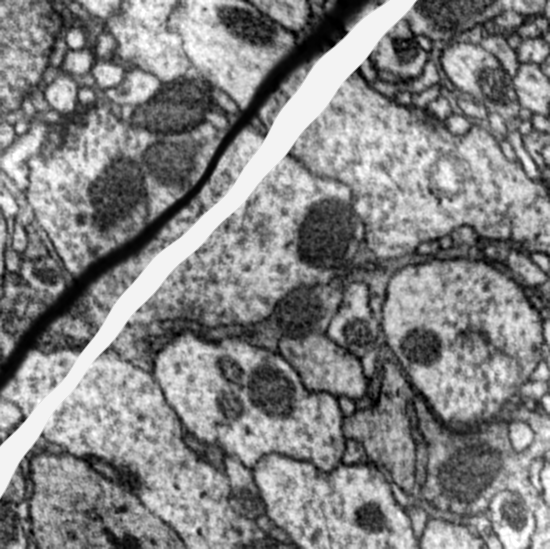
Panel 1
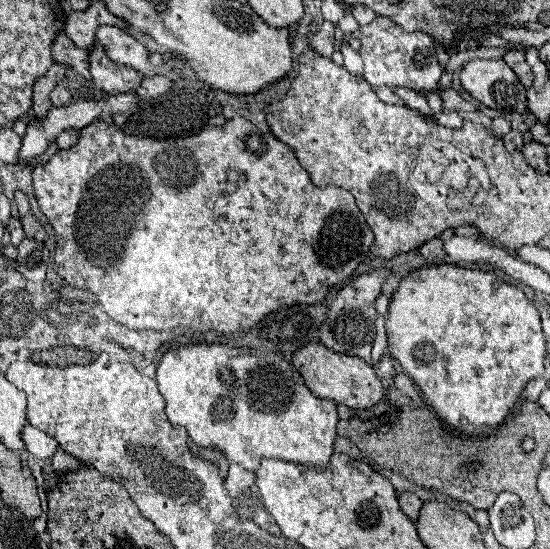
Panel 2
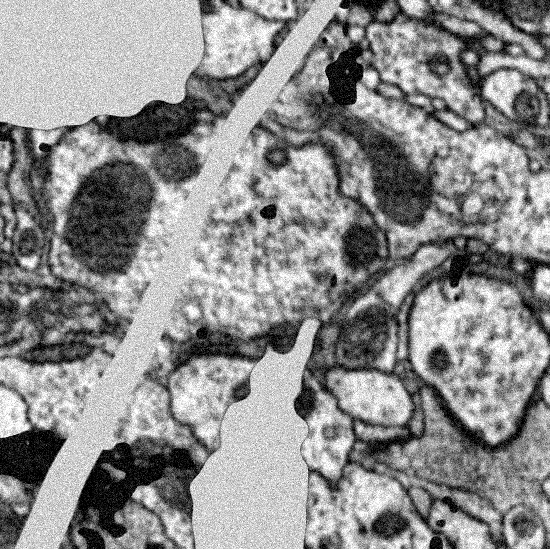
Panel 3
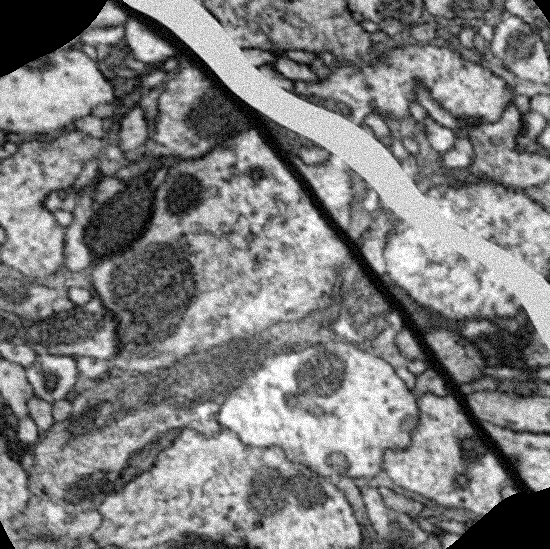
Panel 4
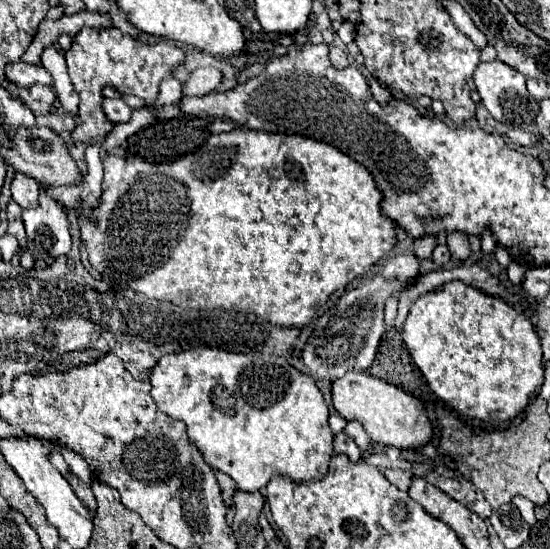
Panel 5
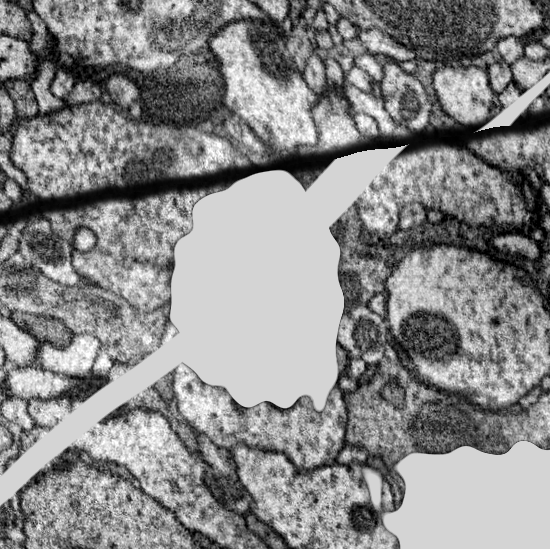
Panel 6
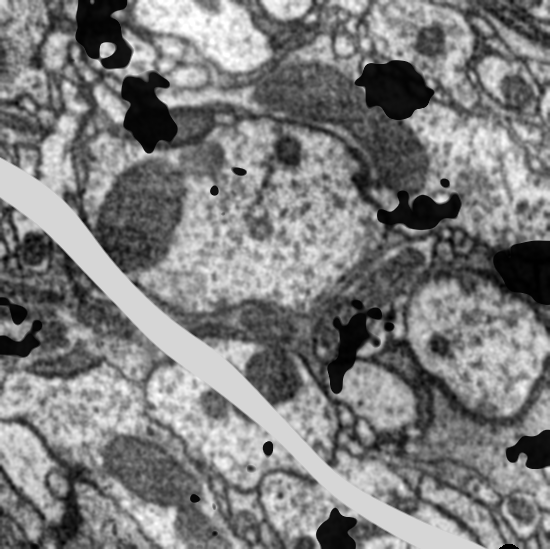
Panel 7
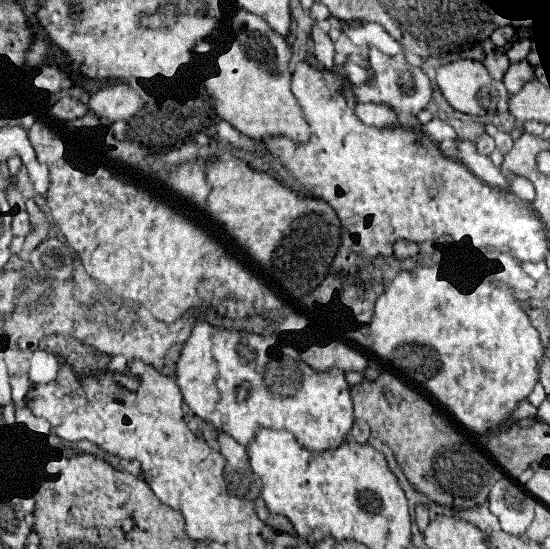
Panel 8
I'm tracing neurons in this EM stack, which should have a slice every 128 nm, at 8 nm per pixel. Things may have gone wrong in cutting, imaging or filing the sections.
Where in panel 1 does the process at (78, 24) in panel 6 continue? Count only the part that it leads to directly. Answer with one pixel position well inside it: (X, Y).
(141, 30)

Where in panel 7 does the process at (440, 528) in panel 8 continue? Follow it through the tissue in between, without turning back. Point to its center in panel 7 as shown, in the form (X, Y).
(477, 518)

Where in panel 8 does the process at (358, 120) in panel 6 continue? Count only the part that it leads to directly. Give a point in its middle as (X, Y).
(372, 116)

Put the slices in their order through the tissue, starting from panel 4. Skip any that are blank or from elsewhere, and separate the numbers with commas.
4, 5, 7, 3, 2, 1, 8, 6

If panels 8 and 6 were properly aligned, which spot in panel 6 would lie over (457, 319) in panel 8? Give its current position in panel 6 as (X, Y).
(471, 300)

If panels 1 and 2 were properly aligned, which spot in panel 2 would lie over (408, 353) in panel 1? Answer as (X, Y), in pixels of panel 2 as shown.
(410, 356)

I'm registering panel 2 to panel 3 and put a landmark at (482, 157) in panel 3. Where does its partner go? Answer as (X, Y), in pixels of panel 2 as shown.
(465, 148)

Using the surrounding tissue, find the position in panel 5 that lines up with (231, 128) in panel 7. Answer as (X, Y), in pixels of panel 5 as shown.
(226, 135)

